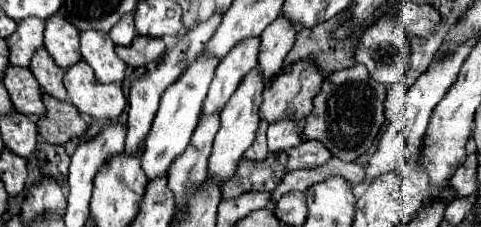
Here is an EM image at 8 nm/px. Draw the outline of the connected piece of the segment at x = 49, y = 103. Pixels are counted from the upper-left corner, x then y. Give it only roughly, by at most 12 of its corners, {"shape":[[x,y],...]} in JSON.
{"shape":[[42,93],[38,133],[54,145],[84,137],[86,119]]}

